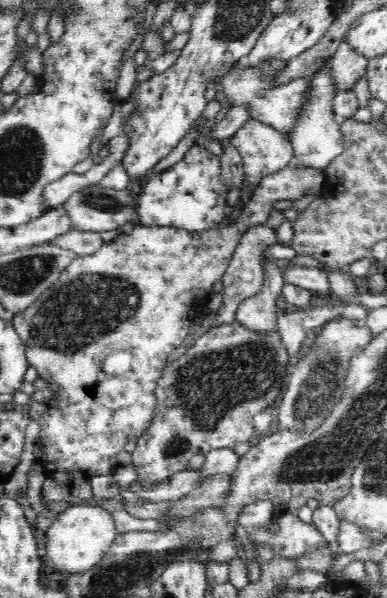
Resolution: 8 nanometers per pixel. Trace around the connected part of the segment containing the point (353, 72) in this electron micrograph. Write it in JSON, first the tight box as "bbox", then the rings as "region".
{"bbox":[329,42,368,91],"region":[[[346,42],[339,45],[332,57],[329,77],[331,78],[334,91],[351,91],[357,85],[359,79],[366,76],[368,59],[359,53],[355,53]]]}

